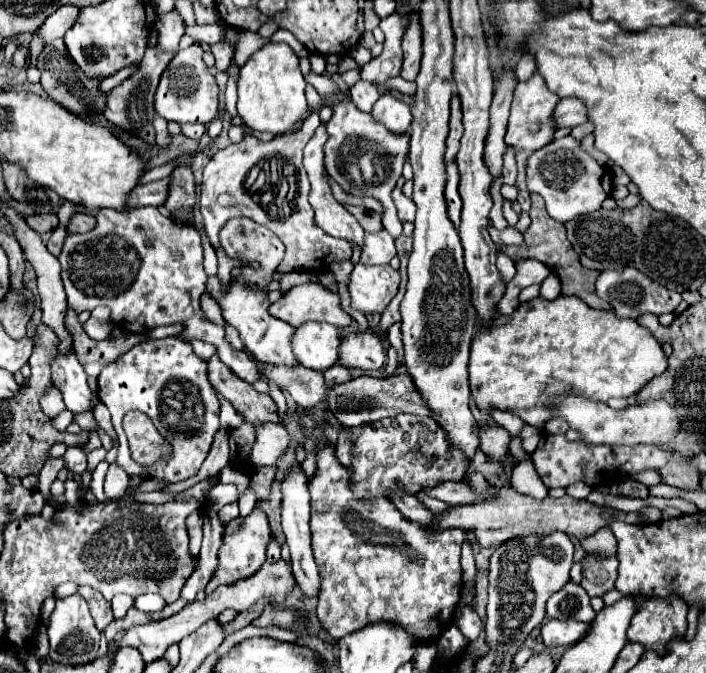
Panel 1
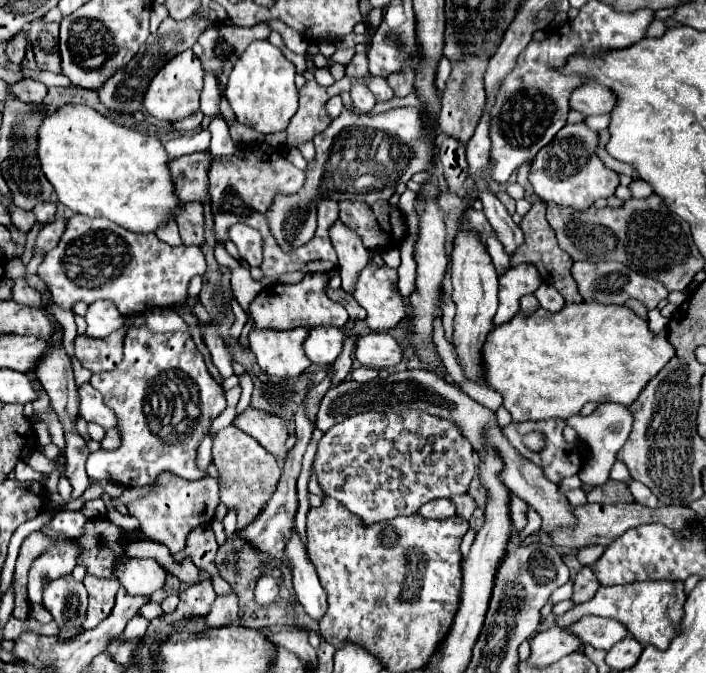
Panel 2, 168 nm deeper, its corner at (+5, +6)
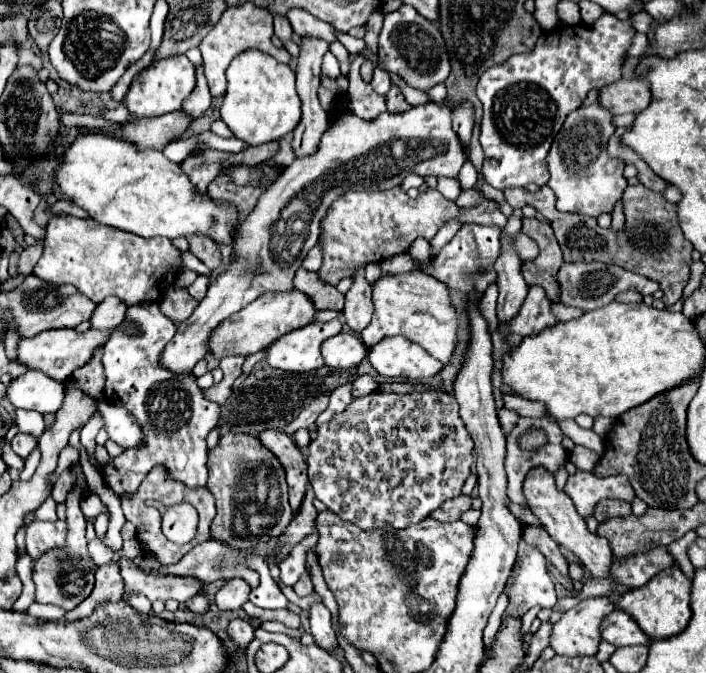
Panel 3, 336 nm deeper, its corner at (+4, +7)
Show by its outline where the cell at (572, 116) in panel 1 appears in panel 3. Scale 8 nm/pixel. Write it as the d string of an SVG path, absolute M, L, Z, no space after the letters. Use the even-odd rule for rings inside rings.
M621 78L619 82L599 90L599 104L613 114L645 110L651 104L651 86L641 78Z

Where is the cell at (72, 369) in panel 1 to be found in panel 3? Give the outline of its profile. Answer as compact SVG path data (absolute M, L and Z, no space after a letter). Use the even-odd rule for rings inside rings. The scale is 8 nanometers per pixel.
M105 400L97 402L97 410L105 420L105 430L113 442L123 448L135 448L143 444L143 432L137 426L135 418L127 414L123 406L113 406Z

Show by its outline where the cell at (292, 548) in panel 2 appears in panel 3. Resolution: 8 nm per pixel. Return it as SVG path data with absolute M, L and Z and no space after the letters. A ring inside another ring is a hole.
M313 604L309 612L311 620L311 634L315 638L315 644L327 652L335 652L339 648L335 632L331 628L331 614L323 604Z

